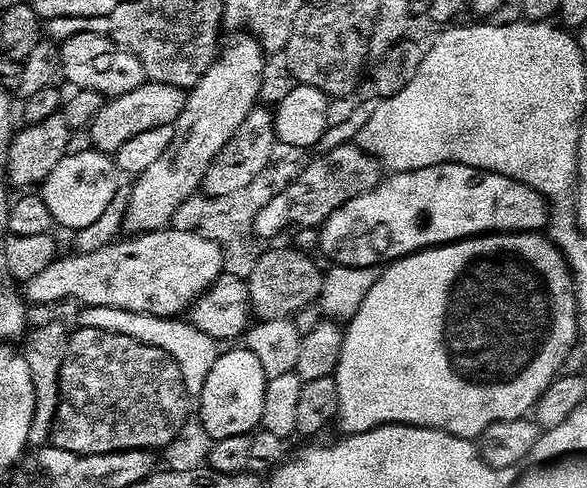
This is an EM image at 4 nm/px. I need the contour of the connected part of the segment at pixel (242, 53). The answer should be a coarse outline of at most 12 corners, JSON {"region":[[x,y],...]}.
{"region":[[222,46],[171,146],[138,174],[128,234],[155,233],[200,192],[259,97],[265,54]]}

